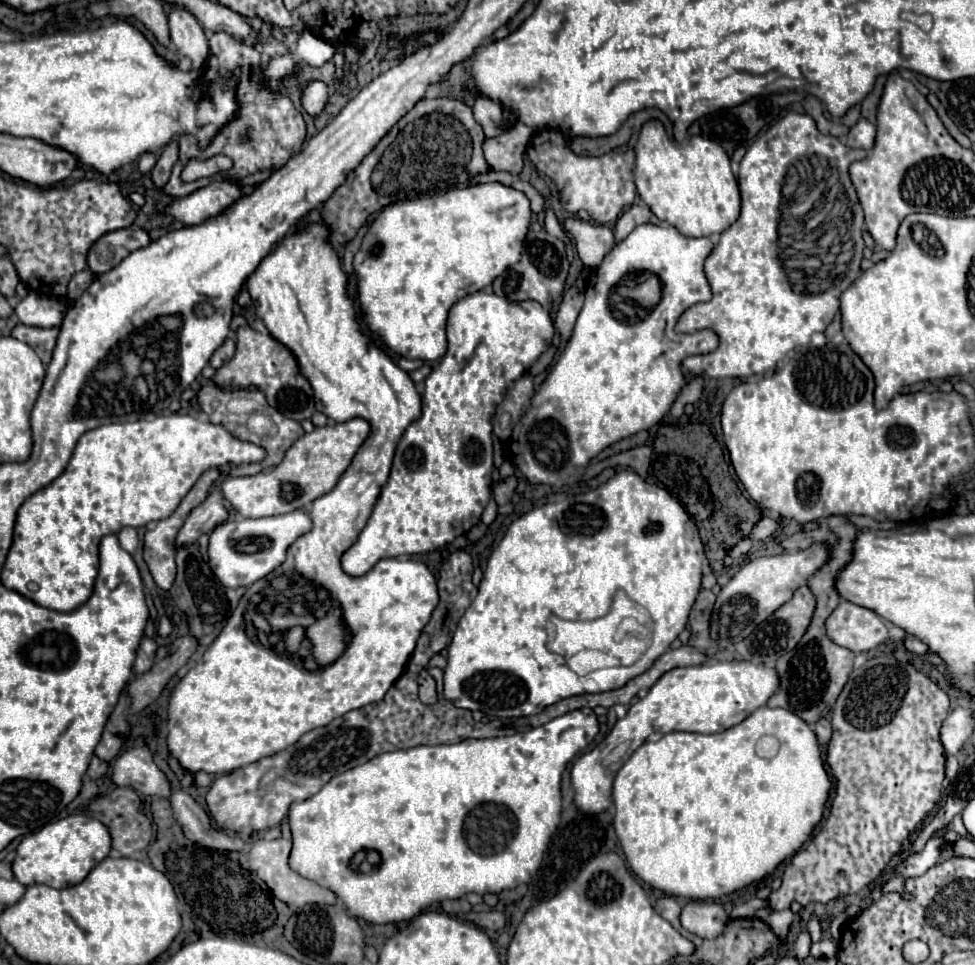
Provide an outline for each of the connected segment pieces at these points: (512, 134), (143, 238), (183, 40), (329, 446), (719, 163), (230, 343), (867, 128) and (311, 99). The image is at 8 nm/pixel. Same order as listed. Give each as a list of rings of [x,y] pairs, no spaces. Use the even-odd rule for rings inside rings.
[[[516,122],[510,130],[502,132],[500,136],[486,138],[482,150],[488,166],[494,172],[506,170],[512,174],[520,174],[524,164],[524,152],[532,134],[534,130],[530,126],[526,126],[524,122]]]
[[[122,228],[104,234],[90,248],[88,268],[96,274],[108,272],[114,264],[120,264],[130,252],[150,244],[150,236],[144,228]]]
[[[172,8],[168,20],[170,20],[170,38],[176,50],[190,60],[190,70],[202,68],[208,56],[208,40],[198,20],[184,8]]]
[[[352,418],[336,426],[314,428],[314,432],[304,434],[290,446],[284,460],[272,472],[226,478],[220,484],[224,498],[244,518],[278,516],[278,514],[306,508],[318,496],[324,496],[326,492],[330,492],[330,488],[334,488],[334,484],[338,482],[338,476],[346,472],[346,468],[350,466],[350,460],[354,458],[362,442],[368,438],[368,434],[370,434],[370,424],[362,418]]]
[[[648,120],[642,126],[636,144],[634,182],[650,210],[690,238],[724,232],[740,216],[738,182],[732,174],[730,157],[720,143],[694,136],[686,144],[676,144],[666,136],[660,120]]]
[[[228,338],[228,340],[214,352],[214,356],[210,358],[210,366],[212,366],[212,368],[220,368],[220,366],[226,364],[228,360],[232,360],[234,352],[236,352],[236,342]]]
[[[860,118],[858,124],[854,128],[850,128],[850,132],[846,136],[846,144],[850,148],[870,150],[870,148],[874,148],[874,136],[876,136],[876,126],[870,124],[868,120]]]
[[[312,80],[302,90],[302,108],[310,116],[320,116],[328,104],[328,86],[320,80]]]

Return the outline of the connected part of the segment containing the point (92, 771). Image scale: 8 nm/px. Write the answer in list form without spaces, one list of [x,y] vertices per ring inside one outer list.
[[[94,756],[92,762],[90,762],[90,768],[88,768],[88,776],[90,776],[92,780],[98,780],[98,778],[102,778],[102,776],[106,774],[106,770],[108,770],[108,764]]]

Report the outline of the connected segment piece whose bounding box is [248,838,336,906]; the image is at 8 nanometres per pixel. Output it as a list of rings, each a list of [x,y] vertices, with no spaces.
[[[278,838],[278,840],[256,840],[248,852],[248,862],[252,870],[258,874],[260,880],[266,882],[266,886],[278,896],[278,900],[286,902],[288,906],[304,906],[304,904],[334,904],[336,896],[328,888],[318,886],[314,880],[308,880],[294,872],[288,866],[288,856],[292,850],[292,840]]]

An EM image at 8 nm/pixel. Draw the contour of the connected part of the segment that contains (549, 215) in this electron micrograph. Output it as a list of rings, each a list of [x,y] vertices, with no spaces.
[[[550,208],[546,210],[546,222],[544,222],[544,224],[546,224],[546,230],[548,230],[548,232],[550,232],[552,236],[556,234],[556,236],[558,236],[558,238],[562,238],[562,240],[566,242],[566,246],[568,246],[568,236],[566,236],[566,232],[564,232],[564,228],[560,226],[560,222],[558,222],[558,218],[556,218],[556,214],[554,214],[554,212],[550,210]]]

